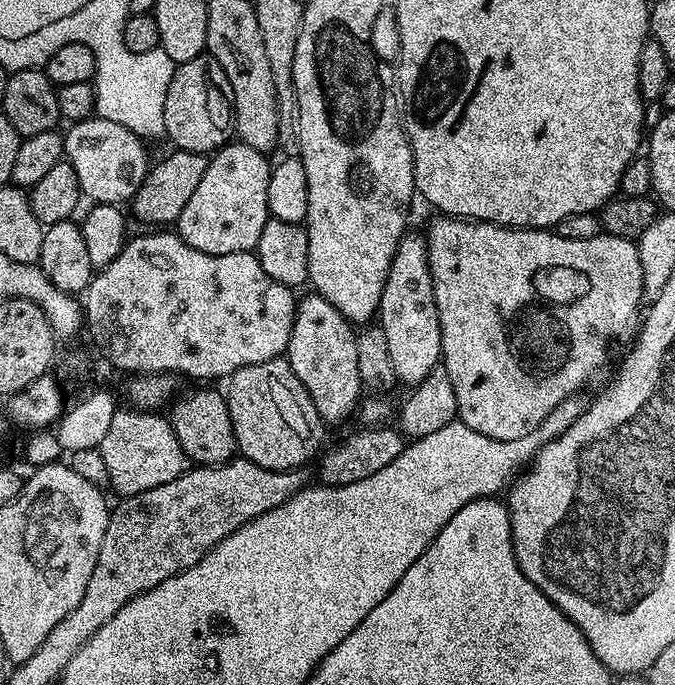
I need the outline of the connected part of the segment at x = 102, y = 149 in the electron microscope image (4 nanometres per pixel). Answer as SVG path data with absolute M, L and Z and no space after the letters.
M89 118L78 120L64 136L64 155L78 174L81 193L98 204L119 204L131 201L142 186L150 160L144 157L145 141L118 122Z

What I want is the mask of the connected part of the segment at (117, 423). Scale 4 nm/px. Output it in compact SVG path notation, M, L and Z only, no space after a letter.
M118 408L99 449L105 459L109 485L127 498L172 482L190 466L190 461L171 421L161 413L133 408Z

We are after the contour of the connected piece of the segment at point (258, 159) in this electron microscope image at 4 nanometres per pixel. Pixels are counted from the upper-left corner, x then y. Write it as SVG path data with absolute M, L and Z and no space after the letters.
M229 142L209 159L206 174L202 174L202 182L194 189L190 202L182 209L174 228L185 242L194 250L202 250L206 254L238 254L255 249L258 238L262 238L262 226L270 219L268 210L268 191L270 190L270 174L272 164L265 153L254 150L239 142Z

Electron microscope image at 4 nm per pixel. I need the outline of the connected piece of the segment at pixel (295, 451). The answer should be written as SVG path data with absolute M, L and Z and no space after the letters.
M287 359L242 366L227 377L226 384L230 422L234 426L236 447L243 459L279 472L303 469L307 460L317 459L326 425L306 386L298 382L298 374L294 374Z

